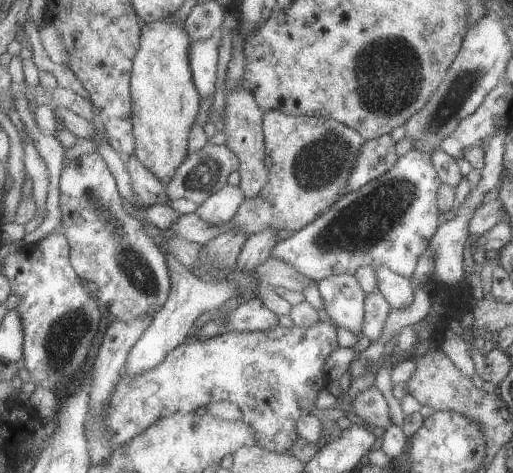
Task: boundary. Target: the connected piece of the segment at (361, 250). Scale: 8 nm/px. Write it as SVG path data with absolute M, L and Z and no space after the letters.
M414 149L402 156L392 171L388 171L386 175L356 191L349 192L332 209L320 215L314 223L296 232L287 240L279 242L272 249L272 257L284 259L290 265L294 264L296 269L318 283L335 275L354 274L360 267L366 265L371 265L375 269L386 265L413 279L422 255L430 249L434 237L438 235L443 224L440 217L440 187L442 185L444 181L434 165L433 153Z

